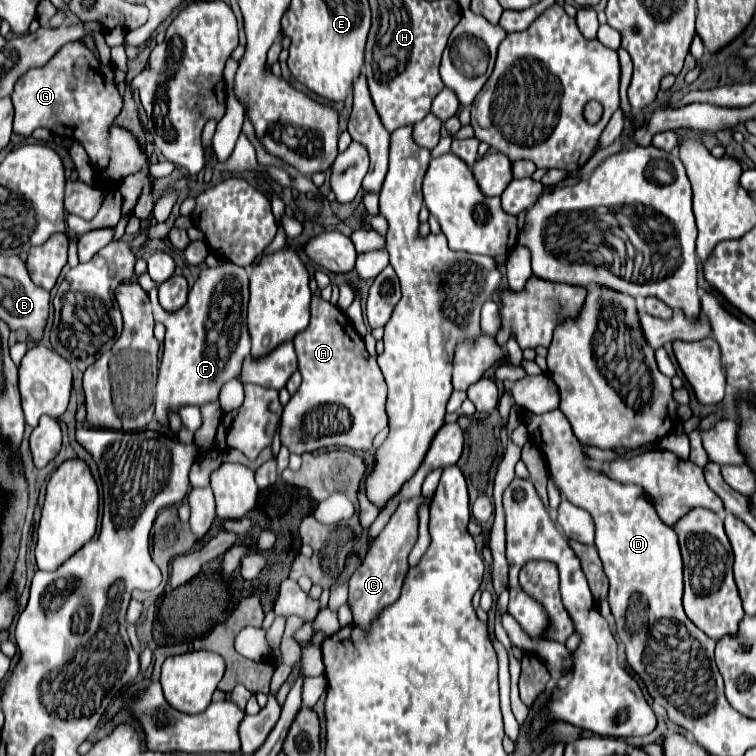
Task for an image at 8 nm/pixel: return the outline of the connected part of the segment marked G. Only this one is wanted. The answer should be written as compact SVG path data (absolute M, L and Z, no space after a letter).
M71 42L63 48L63 52L57 52L45 66L31 68L17 80L15 90L11 94L13 106L15 106L15 120L13 120L13 132L21 136L31 136L35 128L47 128L51 134L67 138L67 140L79 140L83 142L83 148L91 160L91 164L97 168L105 168L109 160L109 150L105 142L105 132L115 122L117 114L123 108L123 98L115 84L115 72L113 66L107 64L107 76L101 70L101 62L95 58L95 54L83 44L83 42Z

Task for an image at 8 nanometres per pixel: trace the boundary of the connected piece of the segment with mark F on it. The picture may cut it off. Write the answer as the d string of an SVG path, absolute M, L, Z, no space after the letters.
M229 262L201 270L189 290L187 304L177 312L165 312L159 306L157 291L153 288L148 292L154 320L165 326L163 358L155 388L155 420L167 426L167 410L217 400L221 386L239 374L243 358L251 352L247 332L249 274Z

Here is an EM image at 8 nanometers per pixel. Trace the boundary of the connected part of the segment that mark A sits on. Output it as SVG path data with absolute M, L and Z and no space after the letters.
M319 294L311 300L311 322L309 326L293 338L299 372L303 382L299 390L291 396L283 410L283 424L281 424L281 444L289 448L289 452L303 454L315 452L327 446L347 446L353 450L369 450L373 436L387 428L387 414L385 414L385 378L375 362L375 358L365 350L363 338L355 332L351 320L343 310L325 302Z

